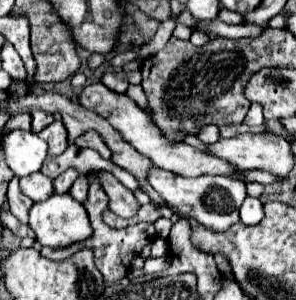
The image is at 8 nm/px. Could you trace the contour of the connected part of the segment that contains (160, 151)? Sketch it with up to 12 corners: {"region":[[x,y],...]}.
{"region":[[88,84],[80,102],[158,168],[182,176],[234,166],[168,140],[128,94]]}

